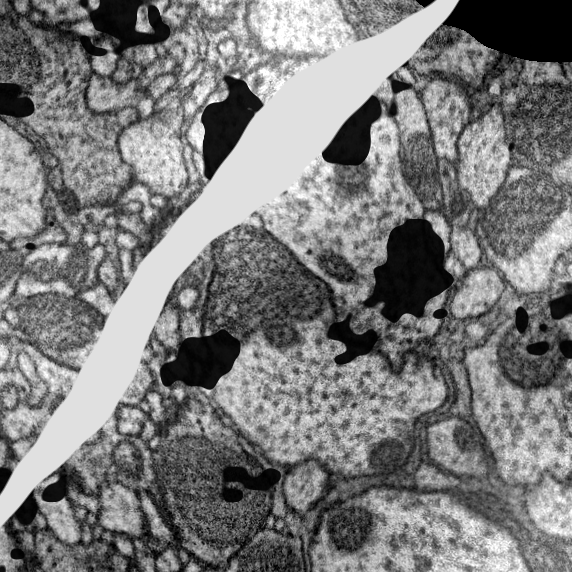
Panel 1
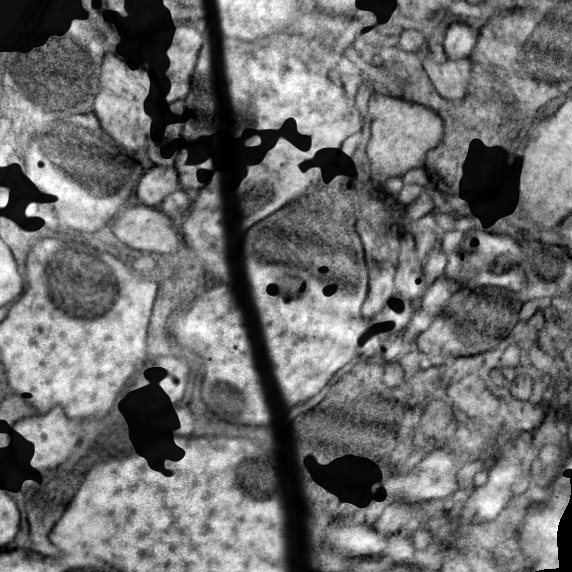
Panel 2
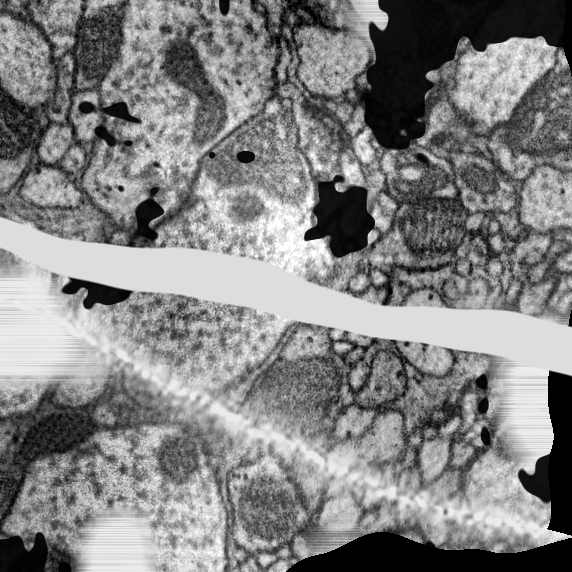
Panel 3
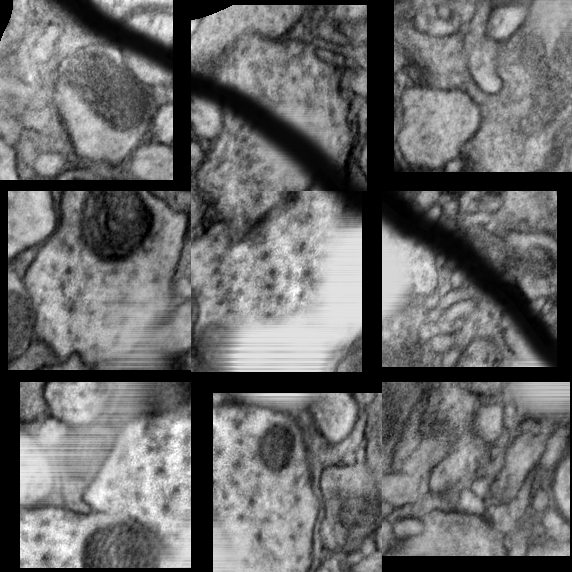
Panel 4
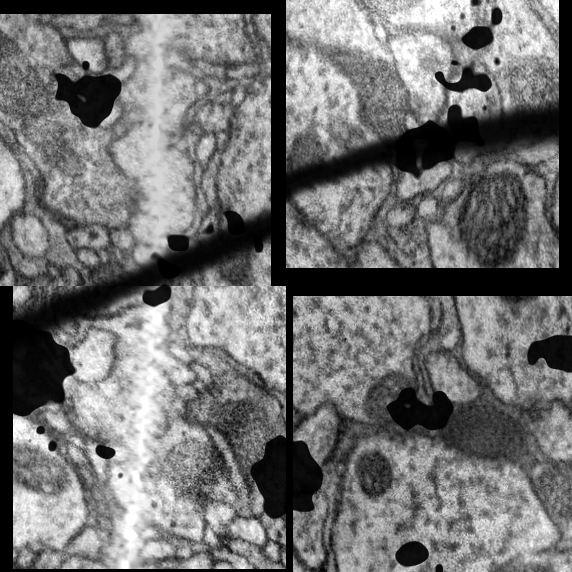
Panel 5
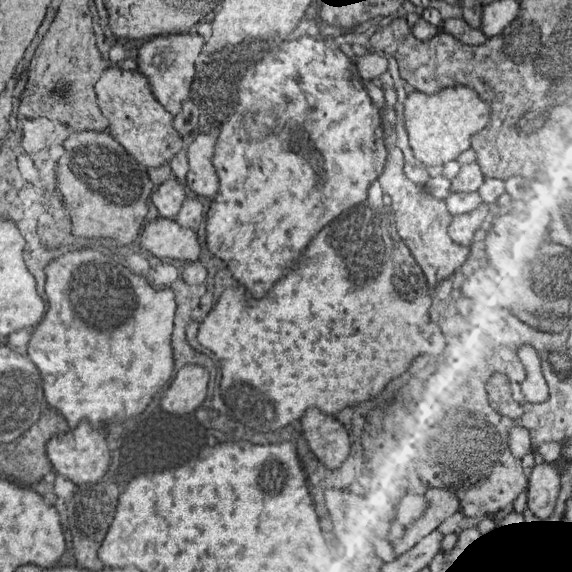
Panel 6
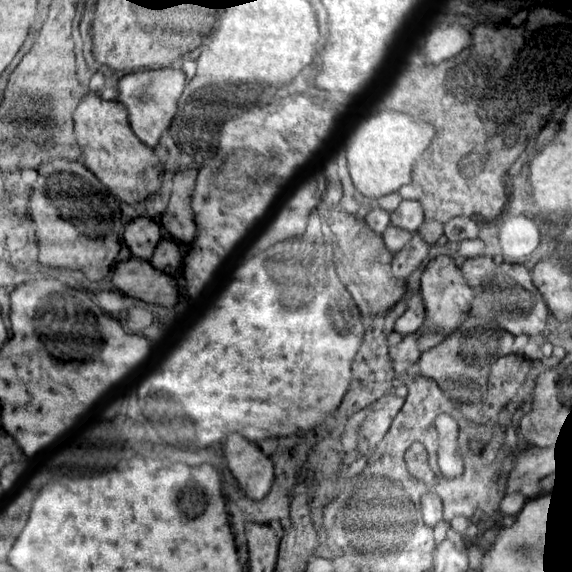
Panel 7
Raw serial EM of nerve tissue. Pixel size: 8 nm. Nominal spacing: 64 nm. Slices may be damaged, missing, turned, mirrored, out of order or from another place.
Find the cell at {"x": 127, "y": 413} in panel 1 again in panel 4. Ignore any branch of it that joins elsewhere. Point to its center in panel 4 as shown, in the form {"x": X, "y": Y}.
{"x": 453, "y": 318}

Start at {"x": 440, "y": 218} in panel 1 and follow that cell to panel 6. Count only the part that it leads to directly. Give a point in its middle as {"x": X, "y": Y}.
{"x": 202, "y": 179}

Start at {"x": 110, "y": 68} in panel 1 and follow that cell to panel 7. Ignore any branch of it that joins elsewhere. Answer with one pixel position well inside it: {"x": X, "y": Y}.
{"x": 444, "y": 43}

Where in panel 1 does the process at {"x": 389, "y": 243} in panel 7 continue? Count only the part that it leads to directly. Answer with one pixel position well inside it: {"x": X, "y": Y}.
{"x": 124, "y": 258}

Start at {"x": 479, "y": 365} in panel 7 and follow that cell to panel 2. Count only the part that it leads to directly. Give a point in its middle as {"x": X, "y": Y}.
{"x": 474, "y": 321}

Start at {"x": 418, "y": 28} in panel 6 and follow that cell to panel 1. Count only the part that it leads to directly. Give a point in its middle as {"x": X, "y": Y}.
{"x": 144, "y": 54}

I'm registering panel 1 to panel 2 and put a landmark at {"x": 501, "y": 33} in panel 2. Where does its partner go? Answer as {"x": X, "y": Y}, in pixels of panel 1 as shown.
{"x": 63, "y": 49}

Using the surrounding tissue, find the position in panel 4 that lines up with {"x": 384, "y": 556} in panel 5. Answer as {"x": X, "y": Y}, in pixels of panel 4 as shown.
{"x": 265, "y": 529}

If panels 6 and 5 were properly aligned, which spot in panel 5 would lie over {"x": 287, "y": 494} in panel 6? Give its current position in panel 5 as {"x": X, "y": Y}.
{"x": 361, "y": 491}

